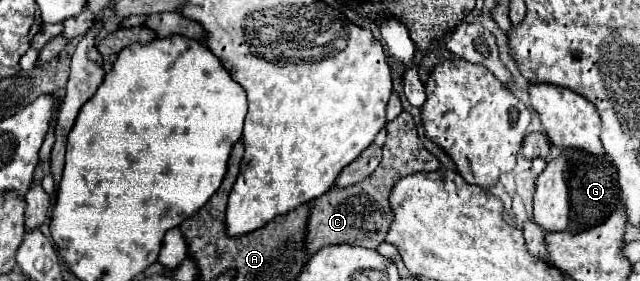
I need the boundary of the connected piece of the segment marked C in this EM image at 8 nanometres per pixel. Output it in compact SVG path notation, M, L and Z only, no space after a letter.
M402 111L396 119L388 121L386 133L388 133L388 139L382 147L384 157L378 169L370 177L346 189L332 187L330 191L314 199L312 203L314 207L310 209L308 235L306 235L306 249L310 251L310 255L314 255L318 249L326 245L336 245L336 243L376 249L380 243L386 241L390 223L394 221L394 211L390 207L390 191L394 183L398 183L398 179L412 175L416 171L436 171L440 167L440 161L434 155L430 155L426 147L422 147L414 117L408 111Z

